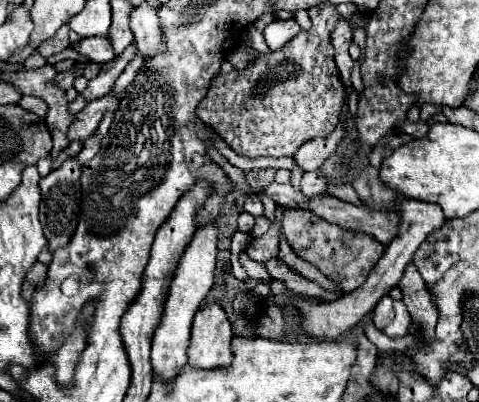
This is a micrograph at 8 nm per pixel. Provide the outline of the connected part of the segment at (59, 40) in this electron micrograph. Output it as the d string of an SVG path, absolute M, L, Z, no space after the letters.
M65 23L51 39L47 39L47 41L43 41L43 43L39 45L39 53L41 53L43 57L51 57L51 55L67 49L67 47L71 45L71 41L69 41L69 31L71 31L71 29L69 29L69 25Z

